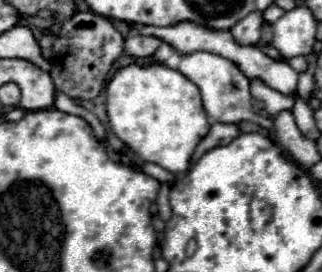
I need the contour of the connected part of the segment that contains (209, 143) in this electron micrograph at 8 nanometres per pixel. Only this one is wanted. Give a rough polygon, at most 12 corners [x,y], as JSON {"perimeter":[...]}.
{"perimeter":[[214,124],[198,144],[192,162],[240,134],[238,124]]}

